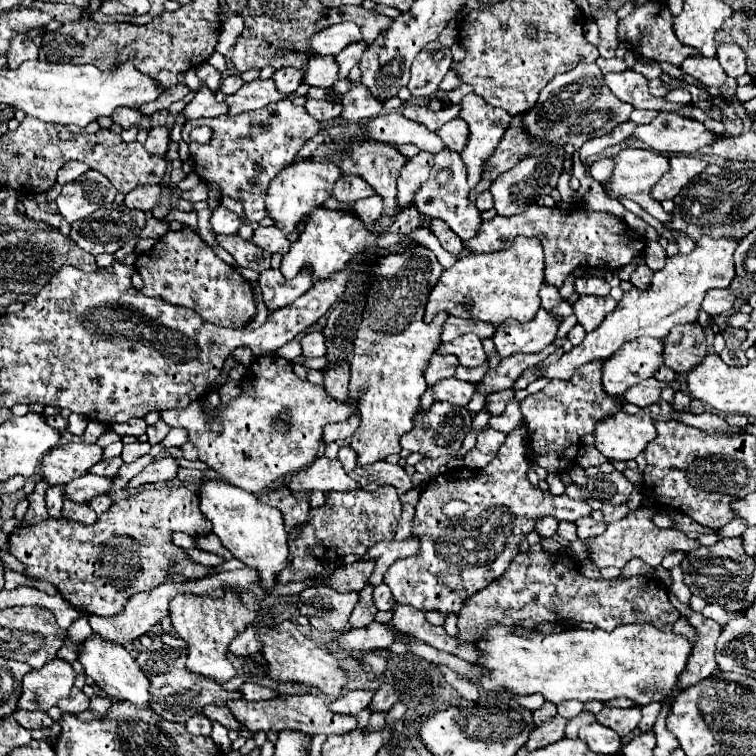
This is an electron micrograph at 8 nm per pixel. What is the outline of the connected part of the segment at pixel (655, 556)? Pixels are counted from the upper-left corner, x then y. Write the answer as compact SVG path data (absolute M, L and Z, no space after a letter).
M640 506L636 512L630 512L626 518L622 518L618 522L612 522L606 528L604 534L594 536L594 538L588 538L586 540L586 546L588 546L590 560L598 568L606 568L606 566L624 568L624 564L628 560L640 558L648 566L656 568L656 566L660 566L660 562L662 562L662 558L666 554L672 554L672 552L678 552L678 550L688 552L688 550L694 550L694 548L700 546L696 540L688 540L688 536L682 534L682 532L678 532L678 530L662 530L662 528L656 528L654 522L652 522L652 514L654 514L654 508Z

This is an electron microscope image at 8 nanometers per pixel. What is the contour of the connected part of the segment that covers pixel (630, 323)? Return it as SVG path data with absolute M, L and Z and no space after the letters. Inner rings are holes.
M704 236L692 254L676 254L672 258L666 258L666 266L654 274L652 284L648 290L632 288L630 292L624 292L624 298L618 302L616 310L606 316L606 320L598 326L598 330L586 334L582 344L574 346L570 352L566 352L558 362L548 364L544 368L536 370L538 378L558 378L558 380L570 380L574 370L580 368L586 362L592 360L608 360L622 344L636 340L640 336L652 336L652 338L666 338L670 328L686 322L698 320L698 310L702 304L704 294L710 288L728 288L734 278L734 260L732 254L736 250L740 240L732 238L710 238Z

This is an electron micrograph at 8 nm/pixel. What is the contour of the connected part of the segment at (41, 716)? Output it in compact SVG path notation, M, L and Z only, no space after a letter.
M16 710L14 720L18 720L18 724L22 724L26 730L50 728L54 724L46 712L28 712L28 710Z

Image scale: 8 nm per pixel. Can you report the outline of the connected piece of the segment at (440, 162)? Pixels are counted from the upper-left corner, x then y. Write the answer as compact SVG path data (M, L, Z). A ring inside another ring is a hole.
M444 148L444 152L440 152L440 154L434 158L434 166L432 166L432 172L430 172L426 184L422 184L422 188L418 188L418 192L414 194L414 204L412 204L412 206L414 206L422 216L434 216L434 218L444 220L460 240L468 240L468 238L474 236L474 232L478 230L478 226L480 226L480 222L482 222L478 208L468 200L468 190L470 190L470 188L468 188L468 182L466 182L466 168L464 168L464 164L462 164L462 160L460 160L460 154L454 152L454 150ZM440 170L450 170L450 172L452 172L450 182L444 184L444 186L440 186L440 184L436 182L436 174L438 174Z

